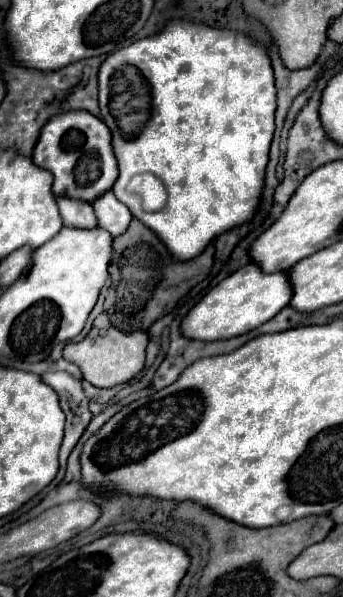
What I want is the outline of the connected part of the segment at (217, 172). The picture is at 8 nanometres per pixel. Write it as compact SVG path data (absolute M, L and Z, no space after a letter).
M169 20L159 34L141 38L109 54L99 68L97 80L101 118L113 134L113 150L119 162L119 178L113 192L135 218L143 220L143 224L147 224L147 228L167 244L175 258L191 260L199 256L213 238L253 218L259 206L269 146L275 130L273 118L277 90L271 58L265 46L245 32L213 28L187 20Z

